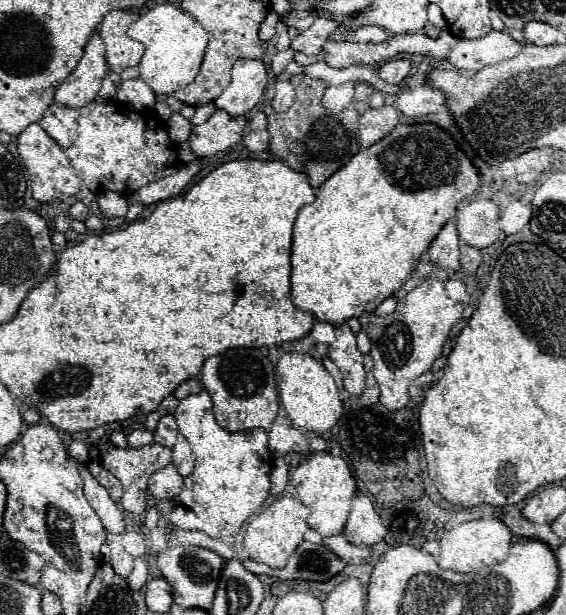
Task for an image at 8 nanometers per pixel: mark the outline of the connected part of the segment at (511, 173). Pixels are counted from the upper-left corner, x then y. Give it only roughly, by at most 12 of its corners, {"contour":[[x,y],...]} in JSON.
{"contour":[[435,123],[397,125],[297,215],[291,299],[371,313],[461,205],[501,248],[543,243],[515,159],[503,187]]}

